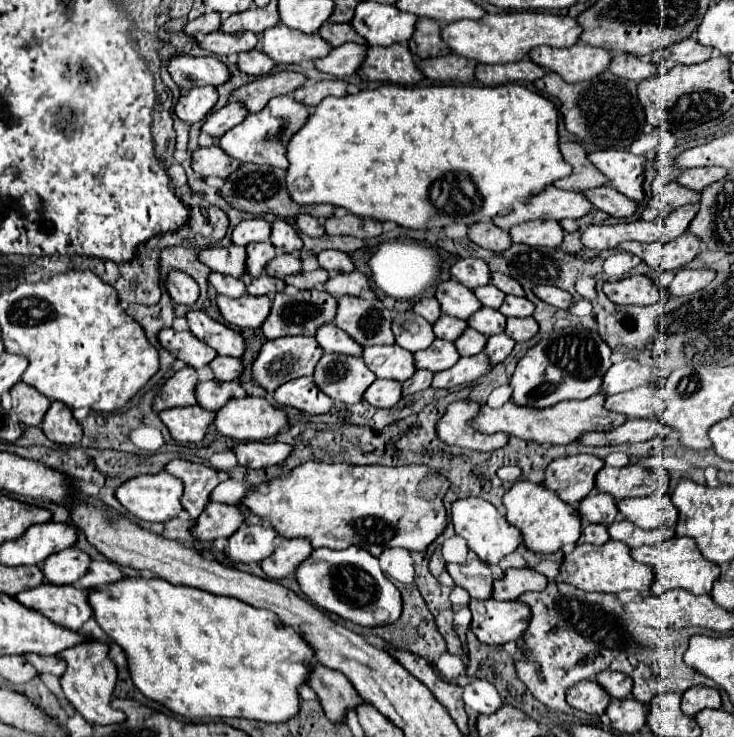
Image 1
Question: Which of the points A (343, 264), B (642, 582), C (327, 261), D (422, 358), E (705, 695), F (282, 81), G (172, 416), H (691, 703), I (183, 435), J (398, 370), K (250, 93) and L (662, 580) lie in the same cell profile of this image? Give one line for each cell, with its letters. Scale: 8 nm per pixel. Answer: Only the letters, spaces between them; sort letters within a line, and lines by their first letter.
A C
B
D
E H
F K
G I
J
L

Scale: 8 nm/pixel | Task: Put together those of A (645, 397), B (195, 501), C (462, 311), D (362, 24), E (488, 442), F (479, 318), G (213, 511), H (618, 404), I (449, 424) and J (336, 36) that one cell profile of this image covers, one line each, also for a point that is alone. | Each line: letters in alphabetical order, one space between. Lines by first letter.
A H
B
C
D
E I
F
G
J

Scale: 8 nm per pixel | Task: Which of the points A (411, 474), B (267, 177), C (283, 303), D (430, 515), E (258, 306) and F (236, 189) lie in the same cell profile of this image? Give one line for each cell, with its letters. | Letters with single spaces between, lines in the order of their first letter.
A D
B F
C
E

